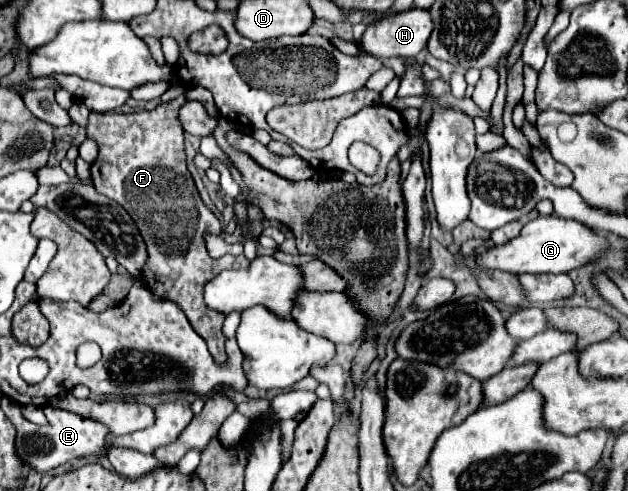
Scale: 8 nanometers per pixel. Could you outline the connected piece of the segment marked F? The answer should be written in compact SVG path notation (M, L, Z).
M185 93L173 99L171 103L161 103L153 111L139 111L139 113L91 113L89 125L87 125L87 137L91 137L97 147L99 155L97 161L91 165L93 185L95 189L123 205L123 209L129 211L131 219L135 221L145 245L147 245L147 261L141 269L141 279L147 285L147 289L157 299L169 299L173 303L179 303L179 307L185 311L191 327L205 339L207 349L215 363L223 365L227 361L225 353L225 335L221 331L223 327L223 313L217 313L209 309L203 301L203 287L207 281L211 281L215 275L219 275L219 259L211 259L207 247L205 247L205 233L219 235L219 219L207 209L207 205L201 201L195 183L187 171L185 165L185 147L183 147L183 129L179 121L179 109L187 101Z

